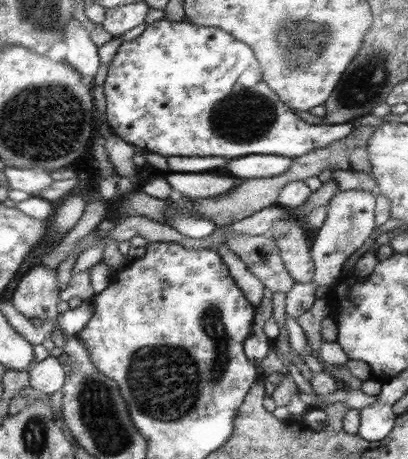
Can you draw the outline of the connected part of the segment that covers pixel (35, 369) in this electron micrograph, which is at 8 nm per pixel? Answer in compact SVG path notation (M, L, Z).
M47 357L40 362L33 362L28 374L30 385L33 390L45 394L54 394L55 391L62 391L65 375L63 364L59 363L58 357Z

